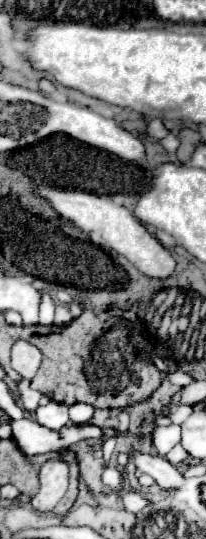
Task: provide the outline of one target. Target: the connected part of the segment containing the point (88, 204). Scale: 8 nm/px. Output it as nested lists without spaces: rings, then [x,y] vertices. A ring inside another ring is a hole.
[[[41,186],[41,188],[37,188],[37,192],[63,218],[71,220],[81,230],[99,236],[109,248],[113,248],[115,252],[123,254],[143,276],[165,280],[165,278],[171,278],[175,274],[177,262],[175,262],[173,254],[167,248],[161,246],[161,242],[135,218],[135,214],[129,208],[117,206],[111,200],[103,198],[103,196],[81,192],[81,190],[57,190],[57,188],[43,188]]]

